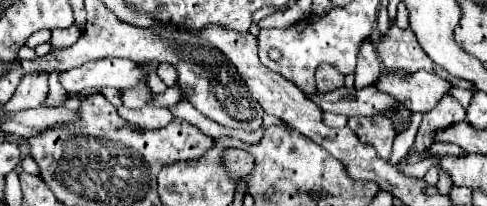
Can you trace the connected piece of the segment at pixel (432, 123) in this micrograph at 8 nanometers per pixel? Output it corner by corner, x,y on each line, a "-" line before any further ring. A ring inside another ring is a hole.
444,96
444,98
436,104
436,108
432,108
430,112
424,114
414,146
416,146
416,148
430,146
430,144
432,144
434,130
446,128
448,124
460,122
460,120
464,120
464,118
466,118
464,106
462,106
454,96

